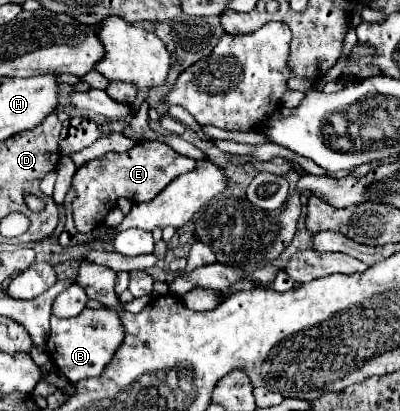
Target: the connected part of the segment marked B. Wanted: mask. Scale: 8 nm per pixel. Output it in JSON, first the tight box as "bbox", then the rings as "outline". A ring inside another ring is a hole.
{"bbox":[47,309,125,383],"outline":[[[83,309],[77,317],[57,319],[51,317],[51,335],[47,341],[47,353],[57,369],[71,381],[77,383],[87,377],[99,377],[107,363],[113,359],[121,341],[125,339],[123,323],[115,309]]]}

